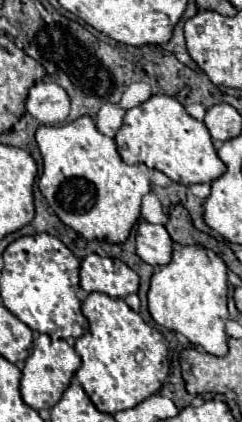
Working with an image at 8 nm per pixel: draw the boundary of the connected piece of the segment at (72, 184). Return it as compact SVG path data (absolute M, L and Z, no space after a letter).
M79 117L65 125L41 125L35 133L37 147L43 157L43 175L39 177L39 191L43 197L55 197L47 199L53 213L71 229L75 229L79 235L83 235L89 241L101 239L107 243L123 243L131 227L137 223L141 215L141 199L151 191L149 183L149 169L145 165L127 165L117 153L115 141L101 135L93 123L91 117Z

